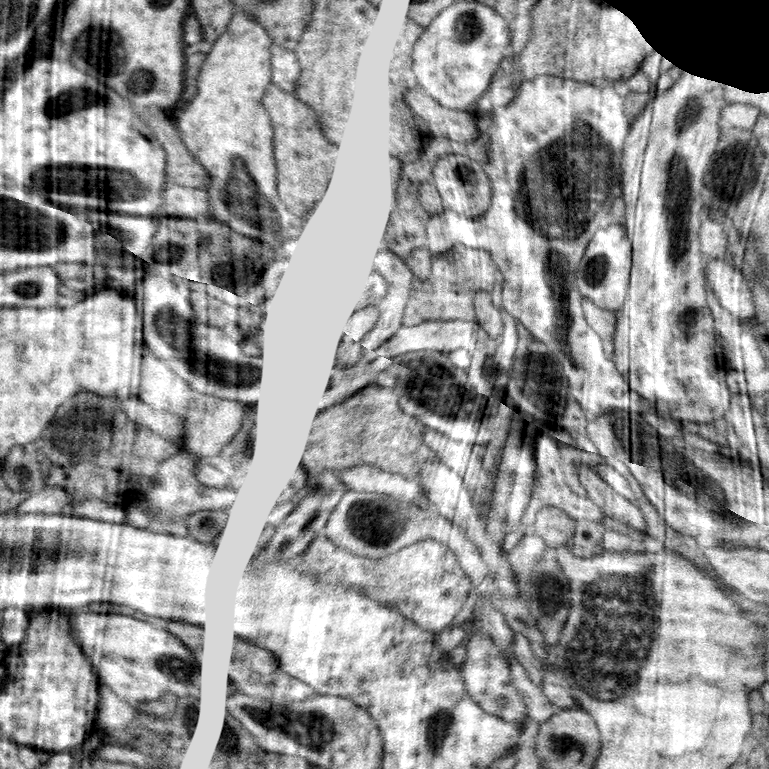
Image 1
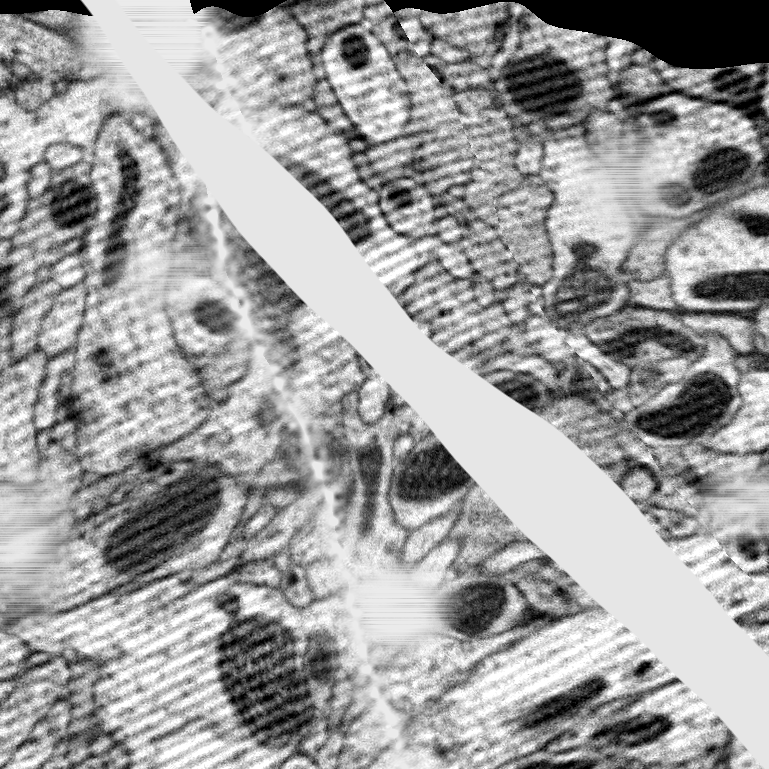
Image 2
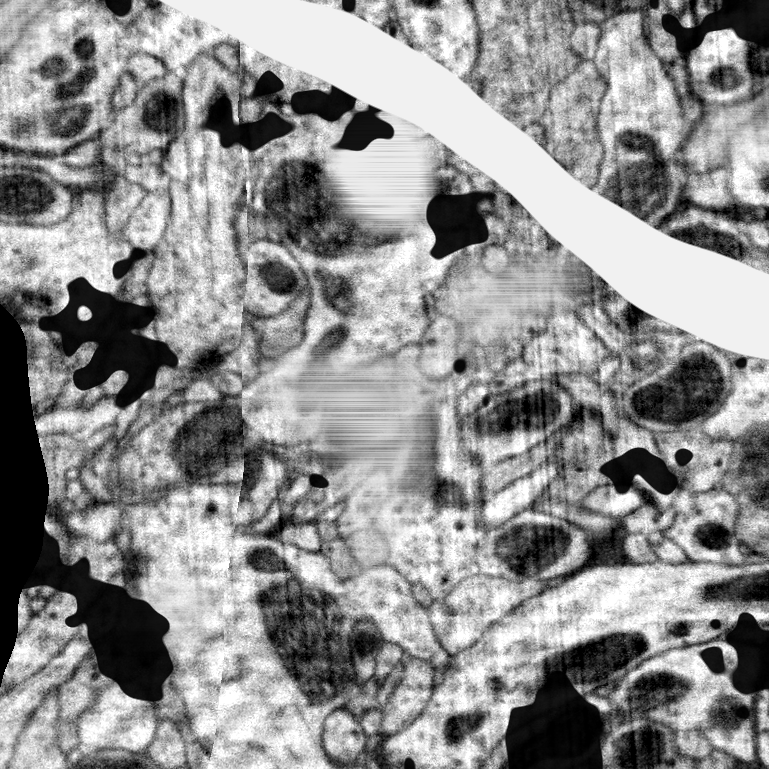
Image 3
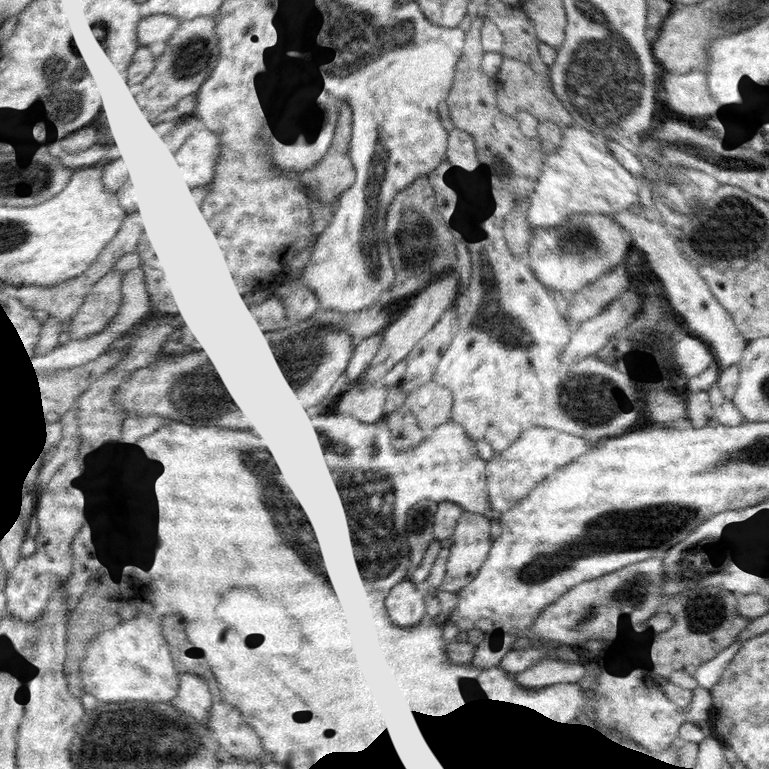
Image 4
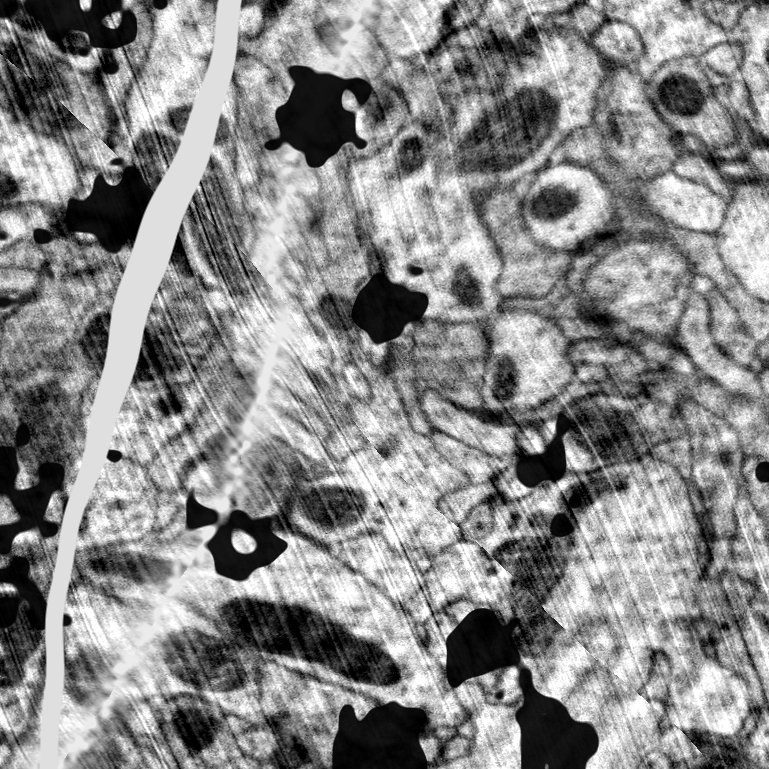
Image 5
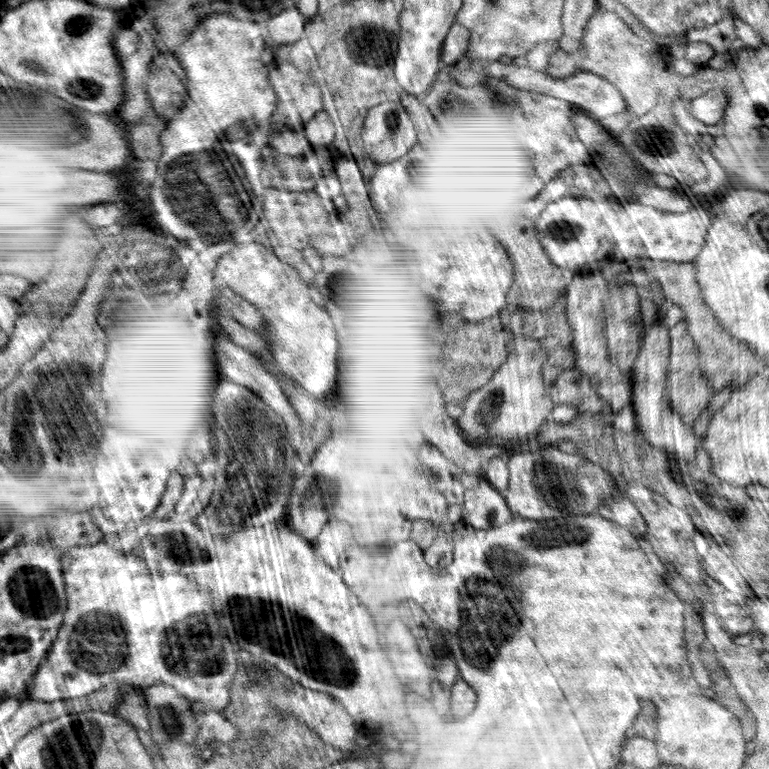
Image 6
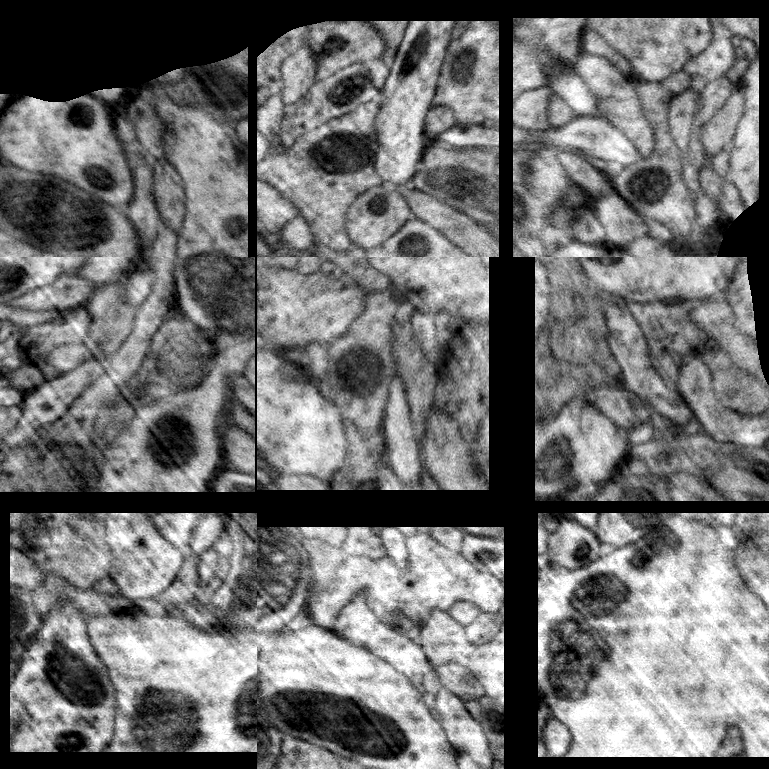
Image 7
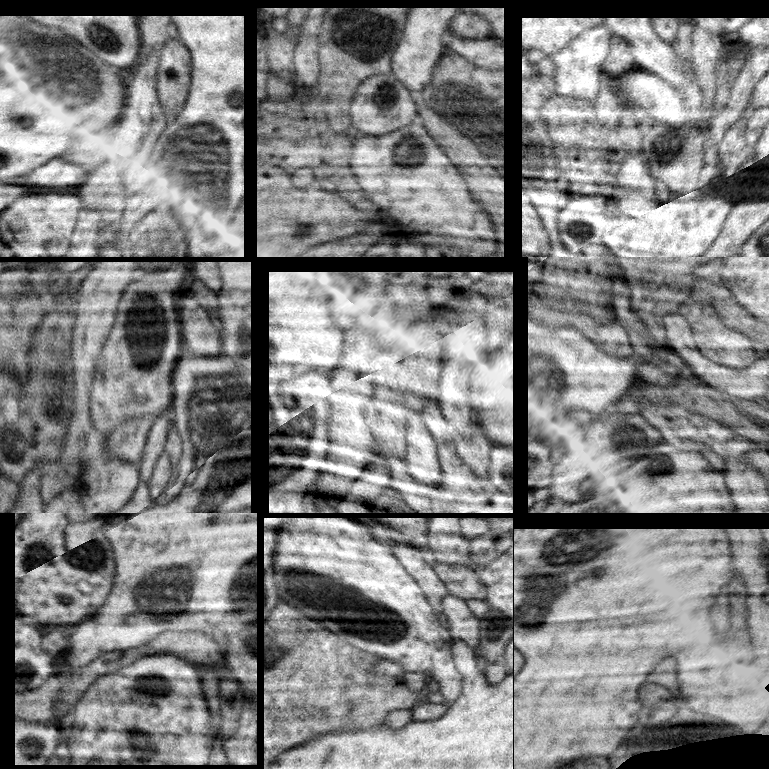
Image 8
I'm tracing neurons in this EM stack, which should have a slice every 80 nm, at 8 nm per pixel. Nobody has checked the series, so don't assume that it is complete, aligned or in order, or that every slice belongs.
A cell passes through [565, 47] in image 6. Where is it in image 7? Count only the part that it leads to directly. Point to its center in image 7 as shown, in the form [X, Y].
[563, 30]

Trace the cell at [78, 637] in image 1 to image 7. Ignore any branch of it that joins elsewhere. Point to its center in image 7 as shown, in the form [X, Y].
[189, 694]

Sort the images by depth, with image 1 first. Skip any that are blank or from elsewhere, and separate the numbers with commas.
1, 2, 3, 4, 5, 6, 7, 8

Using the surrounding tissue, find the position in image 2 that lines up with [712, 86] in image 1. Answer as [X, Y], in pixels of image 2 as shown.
[102, 123]

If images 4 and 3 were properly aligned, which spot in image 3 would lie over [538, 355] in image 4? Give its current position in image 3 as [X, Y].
[471, 512]

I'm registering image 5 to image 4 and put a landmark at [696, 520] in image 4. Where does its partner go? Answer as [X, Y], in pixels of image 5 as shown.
[200, 614]

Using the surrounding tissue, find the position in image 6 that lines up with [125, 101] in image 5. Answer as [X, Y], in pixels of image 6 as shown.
[156, 132]

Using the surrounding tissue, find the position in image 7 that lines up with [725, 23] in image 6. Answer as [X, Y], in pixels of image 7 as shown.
[722, 43]

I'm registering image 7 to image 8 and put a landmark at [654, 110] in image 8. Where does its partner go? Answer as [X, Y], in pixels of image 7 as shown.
[616, 157]

